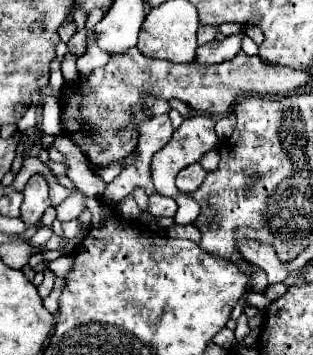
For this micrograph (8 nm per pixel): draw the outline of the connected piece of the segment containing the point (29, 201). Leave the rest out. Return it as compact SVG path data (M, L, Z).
M32 175L26 189L24 189L24 201L22 201L22 209L20 209L22 211L20 219L28 227L26 233L20 235L22 239L30 239L36 233L38 223L40 223L40 219L48 207L54 207L50 201L48 181L42 175Z

